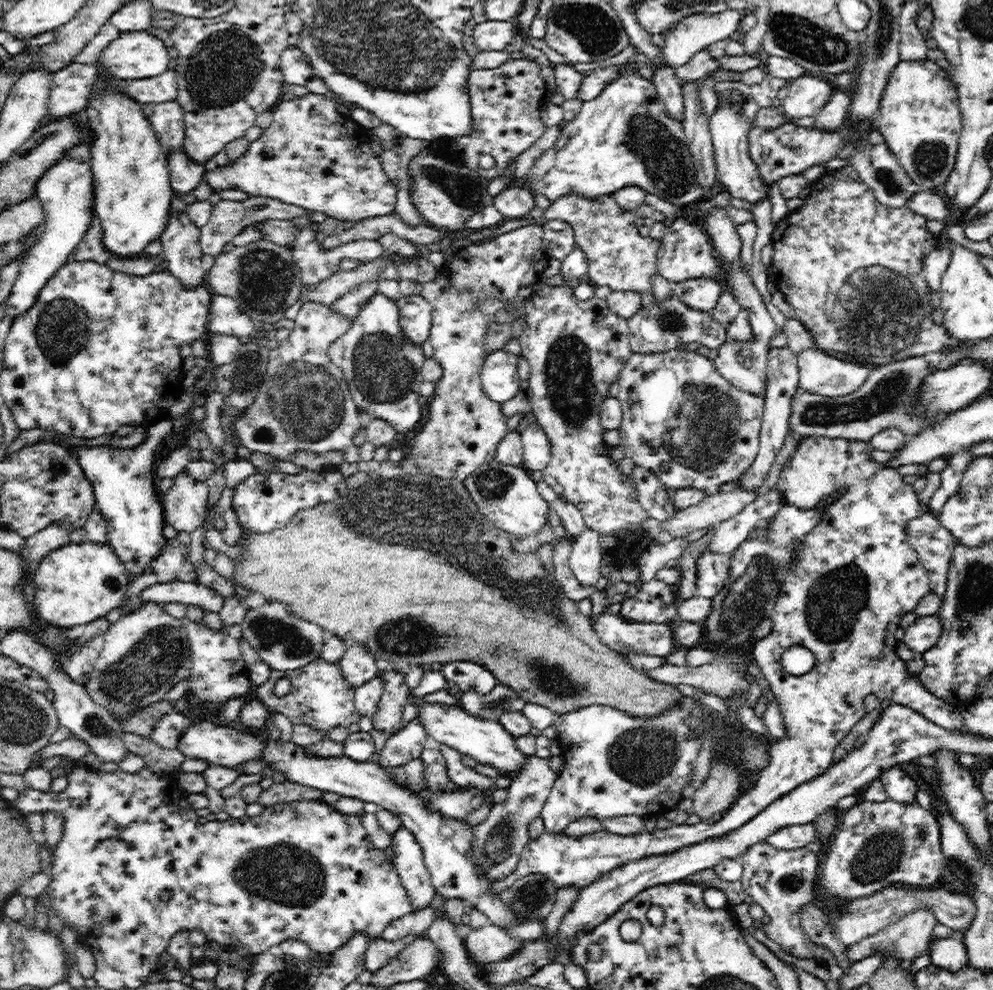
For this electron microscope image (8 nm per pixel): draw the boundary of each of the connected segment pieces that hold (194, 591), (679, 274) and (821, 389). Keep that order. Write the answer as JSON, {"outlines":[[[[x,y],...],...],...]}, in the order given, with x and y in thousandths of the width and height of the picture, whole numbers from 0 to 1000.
{"outlines":[[[[173,587],[147,592],[140,602],[146,608],[181,609],[186,612],[199,612],[208,618],[222,618],[226,603],[220,601],[204,589]]],[[[693,219],[681,220],[675,228],[671,229],[669,238],[664,243],[666,247],[662,255],[661,273],[662,277],[673,285],[683,286],[695,281],[717,279],[729,287],[723,260],[705,222],[696,222]]],[[[814,351],[803,358],[805,390],[808,396],[833,401],[847,401],[864,394],[877,378],[877,372],[834,359],[826,352]]]]}

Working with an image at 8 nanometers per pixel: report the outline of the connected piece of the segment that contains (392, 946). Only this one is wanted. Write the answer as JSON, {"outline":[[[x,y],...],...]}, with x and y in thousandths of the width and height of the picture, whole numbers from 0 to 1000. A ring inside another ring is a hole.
{"outline":[[[411,943],[401,951],[390,951],[385,947],[373,951],[368,962],[367,977],[378,983],[390,976],[393,970],[399,968],[401,963],[419,947],[422,947],[422,943]]]}

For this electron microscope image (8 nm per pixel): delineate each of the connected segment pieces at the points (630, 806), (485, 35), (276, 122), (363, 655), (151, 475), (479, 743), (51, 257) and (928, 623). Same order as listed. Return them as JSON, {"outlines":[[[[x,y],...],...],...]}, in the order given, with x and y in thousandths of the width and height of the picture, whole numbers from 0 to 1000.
{"outlines":[[[[691,703],[687,711],[660,725],[645,725],[606,712],[561,721],[557,731],[569,775],[544,820],[548,838],[564,841],[587,824],[602,828],[632,823],[663,827],[681,816],[688,807],[685,800],[689,793],[702,794],[697,769],[705,760],[704,747],[688,731],[695,720],[702,720],[701,708],[702,703]]],[[[493,21],[477,26],[477,45],[481,52],[509,52],[520,34],[525,32],[521,22]]],[[[311,94],[295,101],[283,101],[273,112],[275,121],[265,137],[252,145],[250,153],[231,168],[205,174],[203,182],[213,190],[242,191],[254,199],[272,199],[297,206],[311,213],[325,214],[332,220],[344,223],[365,224],[377,218],[391,218],[399,210],[399,188],[387,175],[382,158],[375,153],[372,130],[361,125],[352,117],[344,115],[344,107],[334,98]]],[[[356,651],[349,654],[342,665],[342,675],[352,693],[361,695],[382,681],[379,665],[368,653]]],[[[171,422],[163,423],[157,430],[149,431],[149,440],[137,453],[113,453],[102,451],[75,451],[70,453],[80,463],[85,479],[93,487],[96,495],[96,514],[99,514],[107,527],[108,549],[121,565],[130,581],[145,581],[149,572],[164,562],[167,552],[165,541],[166,516],[163,503],[158,496],[159,483],[156,479],[155,455],[165,440],[173,436]]],[[[428,709],[422,715],[420,727],[427,732],[431,743],[435,743],[445,752],[478,766],[482,772],[495,773],[505,783],[517,785],[526,778],[530,762],[526,762],[516,743],[507,731],[497,726],[479,724],[457,712]]],[[[80,146],[70,152],[58,167],[52,168],[36,186],[36,198],[46,214],[46,226],[36,244],[20,259],[19,272],[10,298],[7,300],[5,317],[19,321],[28,315],[39,303],[41,294],[48,288],[58,273],[73,260],[73,253],[93,228],[95,213],[95,183],[93,183],[93,162],[91,151]]],[[[944,621],[924,623],[919,630],[911,634],[908,652],[915,661],[935,659],[948,646],[949,640],[950,633]]]]}

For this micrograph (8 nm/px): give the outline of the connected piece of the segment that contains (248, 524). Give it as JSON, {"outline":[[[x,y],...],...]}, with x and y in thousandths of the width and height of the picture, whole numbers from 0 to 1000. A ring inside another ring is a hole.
{"outline":[[[306,475],[299,479],[280,477],[259,477],[242,486],[236,493],[233,511],[238,515],[244,534],[263,539],[286,532],[299,515],[314,513],[322,507],[334,507],[342,501],[350,500],[348,482],[341,475]]]}

